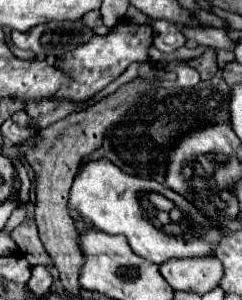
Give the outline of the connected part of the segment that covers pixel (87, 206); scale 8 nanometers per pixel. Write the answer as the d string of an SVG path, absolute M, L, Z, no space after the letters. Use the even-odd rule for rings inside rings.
M92 159L80 163L80 169L70 189L68 209L78 211L80 217L90 221L98 231L124 235L134 253L156 265L172 257L212 255L212 243L216 243L224 235L218 229L214 229L206 221L206 217L196 211L194 205L190 205L184 197L180 197L166 185L160 185L154 179L150 181L150 179L138 179L136 175L126 175L118 165L110 163L108 159ZM146 191L156 191L162 197L170 199L174 203L174 209L162 219L158 219L158 211L154 217L148 215L142 203Z

